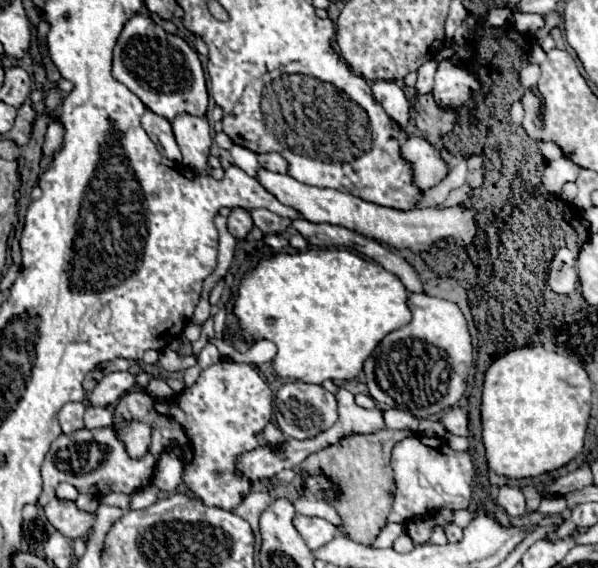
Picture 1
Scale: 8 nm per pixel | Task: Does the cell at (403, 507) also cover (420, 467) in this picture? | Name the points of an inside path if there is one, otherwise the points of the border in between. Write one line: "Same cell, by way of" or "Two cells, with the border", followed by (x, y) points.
Same cell, by way of (399, 500), (416, 460)

